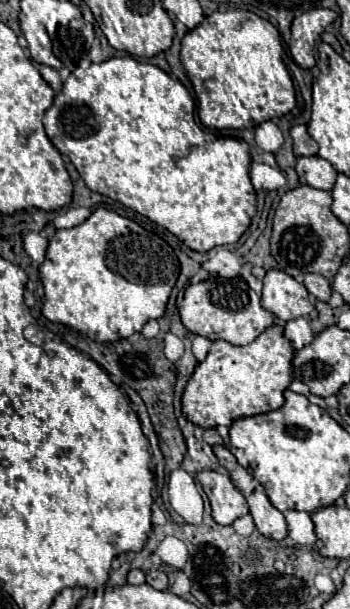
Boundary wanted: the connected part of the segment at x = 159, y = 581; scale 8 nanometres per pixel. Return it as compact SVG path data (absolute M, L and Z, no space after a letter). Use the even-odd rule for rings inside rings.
M153 570L147 574L147 584L153 586L155 590L167 590L169 588L169 580L165 576L165 572L161 570Z

